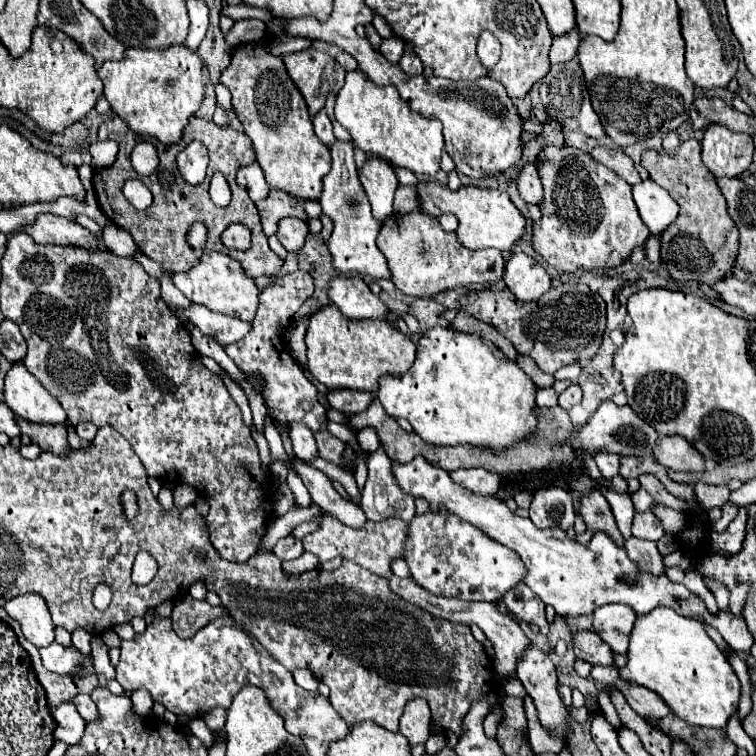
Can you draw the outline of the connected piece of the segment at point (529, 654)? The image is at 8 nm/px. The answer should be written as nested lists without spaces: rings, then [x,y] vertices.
[[[528,646],[516,664],[516,678],[524,684],[526,692],[532,696],[542,724],[558,736],[570,736],[566,720],[570,718],[570,708],[566,708],[558,696],[556,670],[552,660],[536,646]]]

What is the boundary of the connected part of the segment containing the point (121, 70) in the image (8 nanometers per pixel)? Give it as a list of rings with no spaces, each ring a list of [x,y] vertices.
[[[172,44],[164,50],[126,48],[122,60],[106,60],[98,66],[104,82],[104,96],[112,110],[122,116],[138,134],[148,134],[164,144],[182,138],[186,120],[200,108],[204,94],[204,62],[186,44]]]

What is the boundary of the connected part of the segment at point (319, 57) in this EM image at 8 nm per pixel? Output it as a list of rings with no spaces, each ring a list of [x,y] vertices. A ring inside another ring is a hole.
[[[314,48],[286,54],[284,64],[290,78],[298,84],[298,90],[302,92],[312,116],[324,108],[328,94],[336,94],[342,88],[346,74],[330,54]]]

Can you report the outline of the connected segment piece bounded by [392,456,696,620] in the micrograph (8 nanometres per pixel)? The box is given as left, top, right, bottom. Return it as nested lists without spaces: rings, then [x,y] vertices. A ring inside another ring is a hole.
[[[416,456],[408,464],[392,464],[392,468],[394,468],[394,476],[398,476],[398,484],[400,484],[402,490],[410,492],[414,498],[416,496],[426,498],[428,504],[430,504],[430,508],[438,508],[438,506],[450,508],[450,512],[462,516],[462,520],[470,520],[472,524],[478,524],[478,528],[482,528],[486,534],[490,534],[490,538],[494,538],[496,542],[504,544],[506,548],[518,552],[518,558],[526,566],[526,576],[522,578],[522,582],[544,604],[552,606],[556,610],[556,614],[560,614],[560,616],[578,616],[578,614],[592,614],[598,606],[604,606],[604,604],[626,604],[638,616],[648,614],[648,612],[652,612],[658,606],[668,606],[674,612],[678,612],[680,616],[686,616],[686,618],[696,620],[696,598],[694,598],[694,592],[690,592],[680,582],[670,582],[668,576],[654,578],[650,572],[640,572],[638,566],[636,566],[636,562],[632,562],[628,558],[626,550],[620,548],[620,546],[616,546],[616,542],[610,536],[606,536],[604,532],[596,532],[592,536],[592,540],[584,546],[584,544],[572,542],[566,536],[566,532],[562,532],[560,528],[536,528],[530,518],[522,518],[516,512],[510,512],[510,508],[506,506],[504,500],[500,500],[496,496],[478,496],[478,494],[472,494],[470,490],[466,490],[460,484],[456,484],[444,468],[432,466],[422,456]]]

